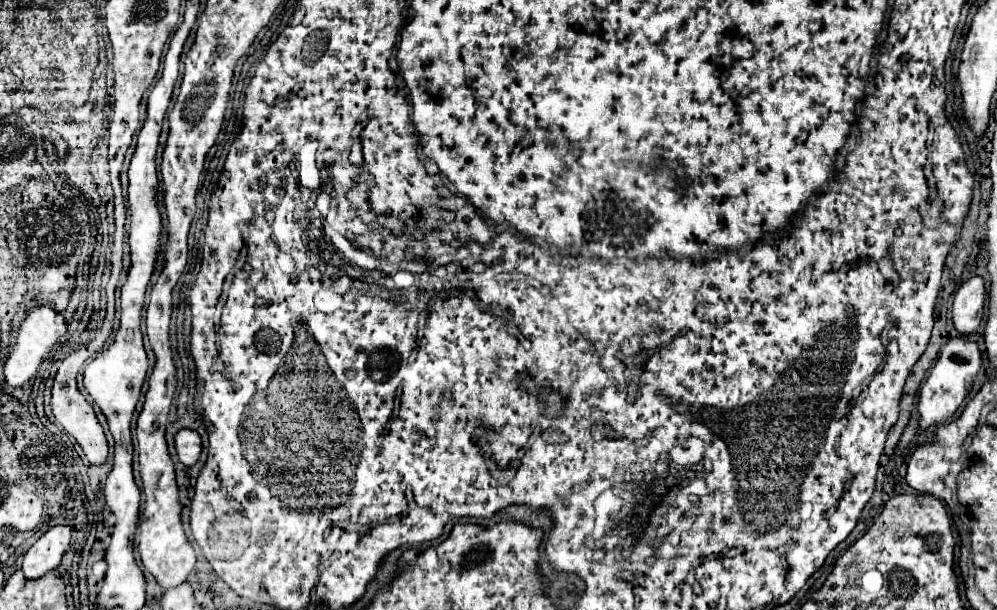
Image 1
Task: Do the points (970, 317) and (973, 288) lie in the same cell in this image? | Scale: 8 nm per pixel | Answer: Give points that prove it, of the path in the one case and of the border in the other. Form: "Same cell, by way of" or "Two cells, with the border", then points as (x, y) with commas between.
Same cell, by way of (970, 303)

